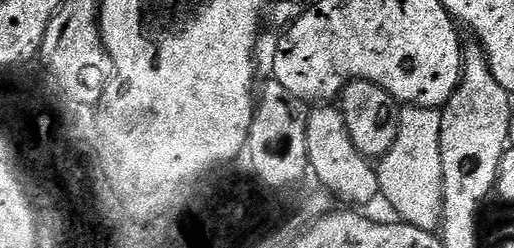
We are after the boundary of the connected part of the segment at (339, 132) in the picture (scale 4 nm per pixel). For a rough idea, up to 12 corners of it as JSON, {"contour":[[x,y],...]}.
{"contour":[[345,114],[307,115],[309,169],[345,205],[379,195],[377,167],[360,155]]}

